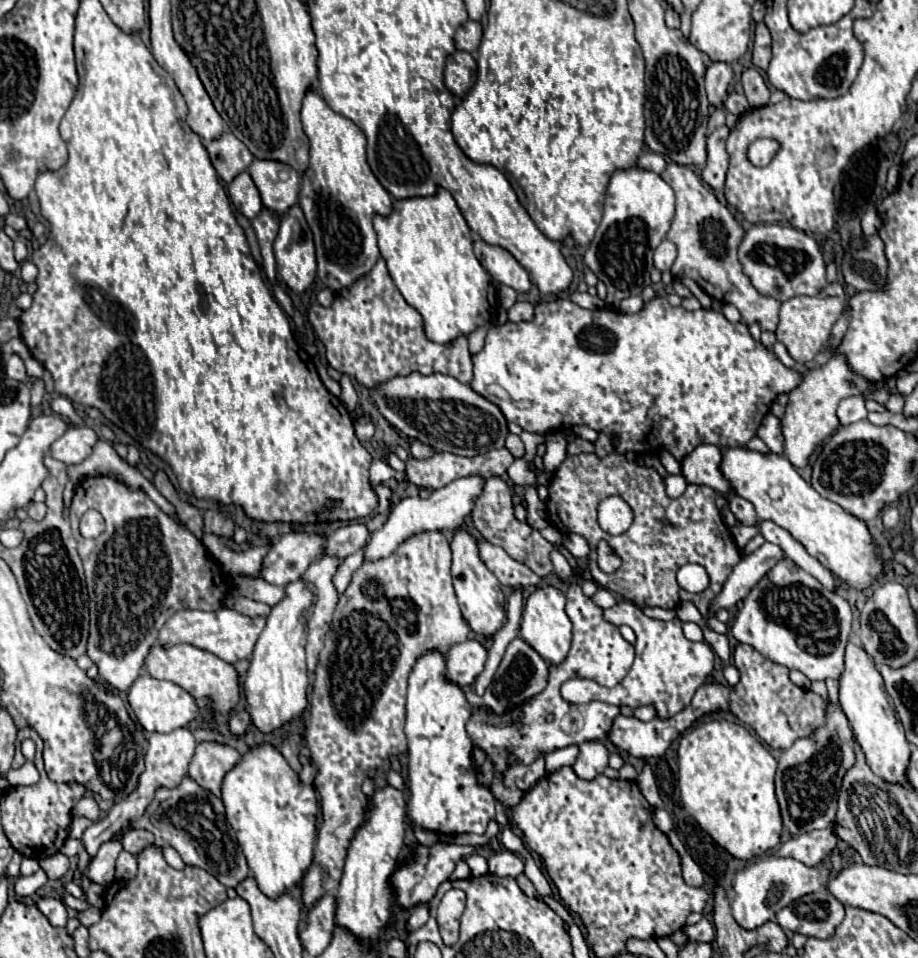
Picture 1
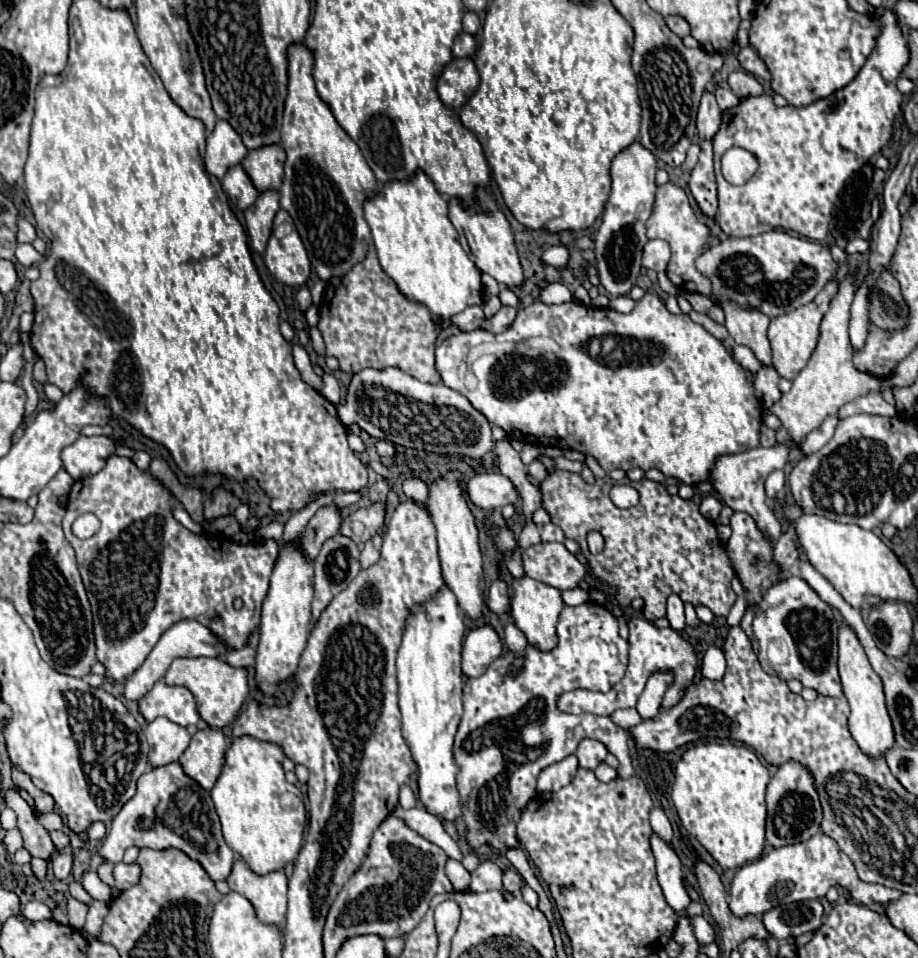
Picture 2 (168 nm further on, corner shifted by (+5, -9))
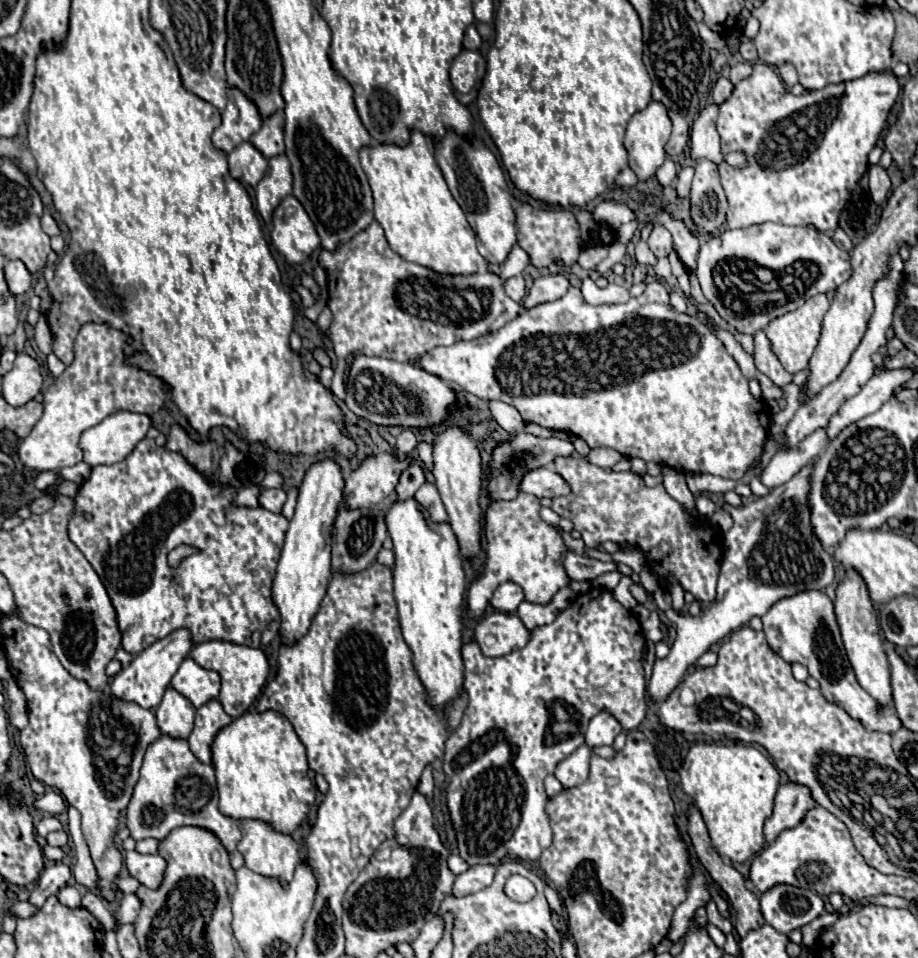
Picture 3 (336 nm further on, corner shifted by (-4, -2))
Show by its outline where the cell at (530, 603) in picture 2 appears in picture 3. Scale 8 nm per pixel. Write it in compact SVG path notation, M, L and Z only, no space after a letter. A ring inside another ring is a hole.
M520 492L516 500L494 502L486 510L486 568L468 590L470 616L480 618L494 588L506 580L518 582L528 602L548 604L560 588L570 584L564 568L560 568L564 548L560 534L540 518L540 500L536 496Z

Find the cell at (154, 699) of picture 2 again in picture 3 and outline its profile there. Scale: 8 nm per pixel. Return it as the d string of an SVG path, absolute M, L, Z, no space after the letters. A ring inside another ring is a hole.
M186 658L178 672L172 676L170 686L182 696L186 696L194 708L200 708L212 698L218 698L220 678L216 672L204 670L194 660Z

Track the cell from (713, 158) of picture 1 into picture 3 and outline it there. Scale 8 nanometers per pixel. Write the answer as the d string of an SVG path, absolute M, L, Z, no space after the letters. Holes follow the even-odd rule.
M706 158L696 160L696 174L690 190L692 220L702 232L716 232L726 220L726 196L720 184L718 166Z

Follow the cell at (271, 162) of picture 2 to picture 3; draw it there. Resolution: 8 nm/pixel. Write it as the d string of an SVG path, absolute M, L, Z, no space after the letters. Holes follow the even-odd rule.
M276 112L272 120L264 120L260 132L256 132L250 140L264 158L274 158L284 154L284 112Z

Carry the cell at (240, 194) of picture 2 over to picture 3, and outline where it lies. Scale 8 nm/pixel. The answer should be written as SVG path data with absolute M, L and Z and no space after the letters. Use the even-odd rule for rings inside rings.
M244 142L228 154L228 168L232 178L240 180L242 184L256 186L264 178L268 160L250 142Z

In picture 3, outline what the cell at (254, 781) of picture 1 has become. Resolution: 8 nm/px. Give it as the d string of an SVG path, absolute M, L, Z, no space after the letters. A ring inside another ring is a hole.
M246 712L222 728L212 744L220 812L232 820L260 820L280 834L292 834L314 804L316 786L306 776L306 750L292 724L278 712Z

